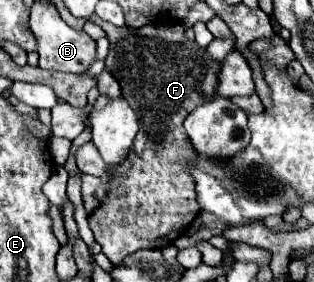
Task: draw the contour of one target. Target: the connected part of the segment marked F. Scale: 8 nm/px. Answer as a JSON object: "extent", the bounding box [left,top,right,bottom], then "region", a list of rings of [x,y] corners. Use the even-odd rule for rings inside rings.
{"extent":[89,22,221,262],"region":[[[107,22],[99,24],[111,42],[111,50],[105,60],[105,68],[119,82],[123,98],[135,110],[139,118],[139,132],[133,146],[129,148],[127,158],[111,168],[107,182],[107,198],[99,204],[97,210],[89,214],[89,226],[95,234],[95,240],[103,246],[103,254],[113,262],[123,262],[127,254],[133,254],[141,248],[165,248],[173,244],[179,236],[185,234],[189,224],[201,212],[195,198],[195,180],[189,174],[189,166],[197,160],[197,152],[191,148],[191,142],[183,130],[183,120],[201,104],[209,102],[217,88],[217,74],[221,64],[213,60],[205,48],[199,48],[193,40],[185,38],[181,24],[177,26],[143,26],[143,28],[117,28]]]}

